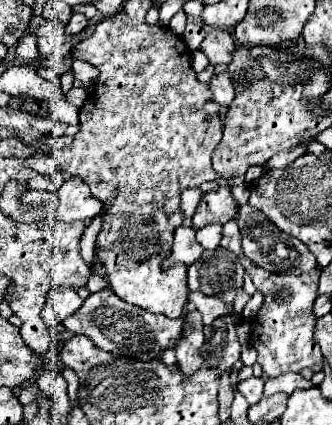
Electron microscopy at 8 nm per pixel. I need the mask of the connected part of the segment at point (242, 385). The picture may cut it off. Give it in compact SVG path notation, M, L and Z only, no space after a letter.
M251 376L251 378L243 380L243 382L239 382L239 392L247 398L249 404L255 404L255 402L259 402L263 398L263 380Z

